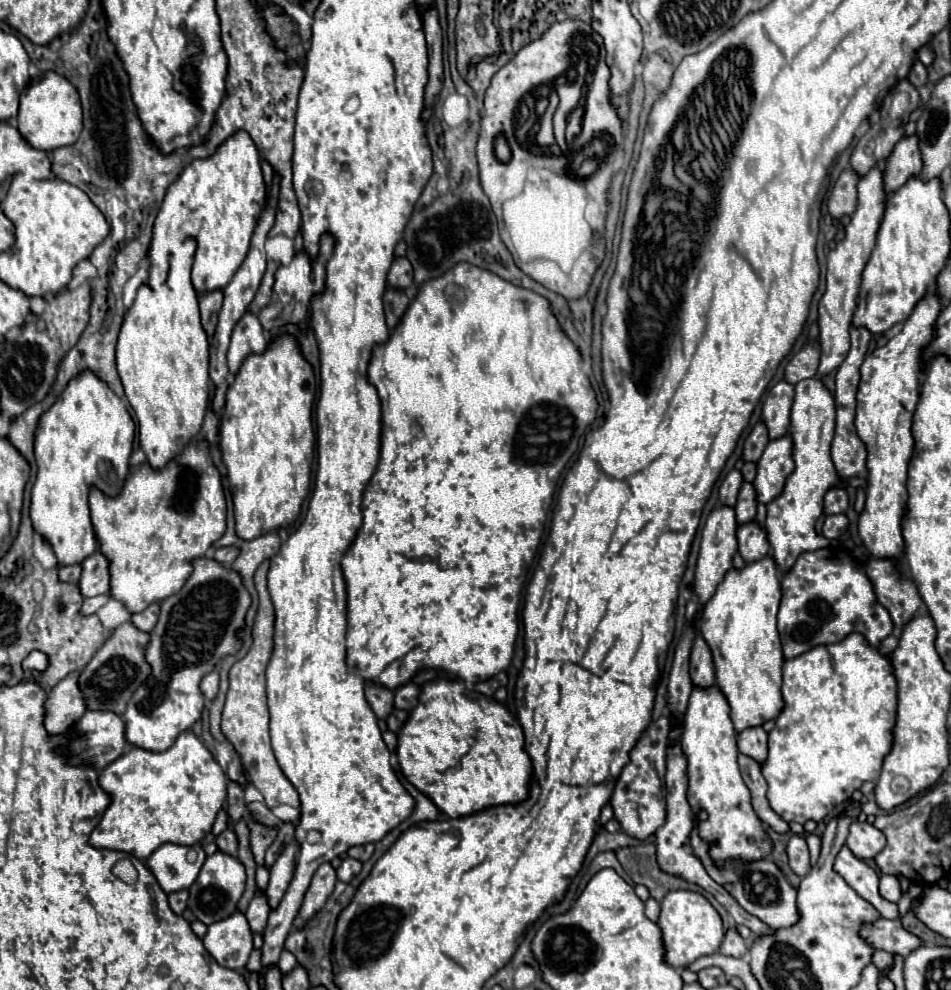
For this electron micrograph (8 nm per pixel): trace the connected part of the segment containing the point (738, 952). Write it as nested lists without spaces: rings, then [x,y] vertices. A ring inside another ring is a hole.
[[[727,928],[719,952],[721,952],[723,956],[741,958],[741,956],[747,954],[747,944],[745,944],[745,940],[739,936],[739,932],[737,932],[735,928]]]

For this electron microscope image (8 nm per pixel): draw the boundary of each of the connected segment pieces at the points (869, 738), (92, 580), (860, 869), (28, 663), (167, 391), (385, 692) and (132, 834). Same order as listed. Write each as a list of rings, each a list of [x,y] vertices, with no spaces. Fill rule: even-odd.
[[[849,636],[843,642],[837,644],[829,644],[829,646],[817,646],[793,660],[785,660],[783,664],[783,686],[781,686],[781,694],[783,694],[783,710],[781,714],[775,718],[775,728],[769,732],[769,754],[765,758],[765,762],[761,762],[761,772],[769,784],[767,790],[767,800],[771,804],[771,808],[787,822],[807,822],[807,820],[815,820],[821,822],[837,804],[845,802],[851,798],[851,794],[867,780],[877,780],[879,772],[881,772],[881,760],[885,758],[885,752],[889,752],[889,744],[891,744],[891,728],[895,724],[895,678],[893,678],[893,668],[889,658],[881,656],[879,650],[869,648],[869,644],[865,644],[863,636]]]
[[[97,550],[89,558],[85,558],[81,566],[83,566],[83,574],[79,580],[79,588],[85,598],[109,592],[109,588],[111,588],[109,560],[107,560],[107,556],[101,554],[101,550]]]
[[[843,846],[843,850],[837,854],[833,868],[859,896],[863,896],[867,902],[871,902],[883,918],[895,920],[899,916],[897,904],[885,900],[879,894],[879,874],[877,874],[877,870],[871,868],[867,862],[859,860],[857,856],[853,856],[853,852],[847,846]]]
[[[33,650],[25,660],[23,660],[23,670],[27,672],[45,672],[49,668],[49,656],[43,654],[41,650]]]
[[[187,238],[181,246],[181,254],[175,258],[175,264],[171,264],[167,278],[167,300],[155,298],[155,292],[149,284],[141,284],[137,288],[135,300],[125,312],[117,340],[117,372],[121,376],[125,396],[139,420],[141,448],[145,450],[147,462],[153,468],[163,468],[189,444],[191,438],[199,434],[209,402],[209,338],[201,326],[197,292],[191,284],[191,264],[195,248],[197,242],[193,238]]]
[[[373,682],[365,684],[365,698],[371,704],[377,718],[387,718],[393,710],[393,690],[385,686],[375,686]]]
[[[191,730],[181,732],[175,744],[165,752],[131,748],[131,752],[125,752],[123,756],[119,756],[113,764],[109,764],[99,774],[99,784],[105,792],[109,792],[111,804],[105,810],[97,828],[91,832],[89,844],[95,848],[123,850],[123,852],[135,854],[141,860],[149,858],[151,852],[165,842],[185,844],[185,846],[201,842],[203,836],[213,828],[215,816],[223,808],[223,802],[227,798],[227,776],[223,768],[211,756],[205,744],[197,736],[193,736]]]

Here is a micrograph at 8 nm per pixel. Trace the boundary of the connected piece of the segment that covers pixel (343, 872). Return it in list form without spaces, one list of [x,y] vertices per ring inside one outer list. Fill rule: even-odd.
[[[345,858],[345,860],[341,862],[341,866],[337,868],[337,878],[339,878],[341,882],[351,882],[351,878],[361,872],[361,866],[363,866],[363,864],[361,864],[359,860],[355,860],[355,858]]]

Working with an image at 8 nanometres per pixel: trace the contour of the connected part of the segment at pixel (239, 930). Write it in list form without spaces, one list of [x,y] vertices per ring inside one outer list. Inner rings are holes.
[[[243,912],[213,922],[203,938],[207,952],[225,968],[241,970],[253,950],[253,936]]]

